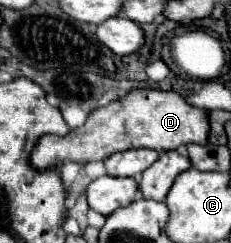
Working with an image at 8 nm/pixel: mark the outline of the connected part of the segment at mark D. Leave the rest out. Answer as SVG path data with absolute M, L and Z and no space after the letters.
M132 89L124 97L112 101L110 105L98 107L88 121L72 129L66 137L44 135L34 147L30 159L36 169L56 167L64 161L102 161L112 153L131 148L150 148L162 153L178 149L180 145L206 145L210 133L208 111L190 105L180 93L174 91L154 91L154 89Z

